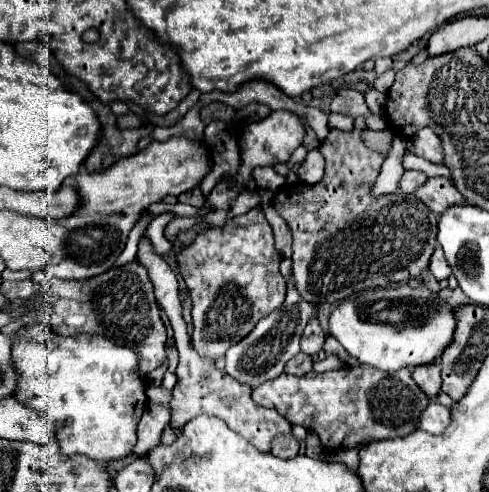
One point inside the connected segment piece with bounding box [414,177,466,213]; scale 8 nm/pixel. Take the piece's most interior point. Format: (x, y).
(437, 193)

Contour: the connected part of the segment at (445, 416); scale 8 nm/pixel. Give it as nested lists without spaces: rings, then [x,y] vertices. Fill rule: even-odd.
[[[432,401],[424,409],[418,427],[424,429],[424,431],[428,431],[428,433],[432,433],[432,435],[440,435],[450,425],[450,421],[452,421],[450,409],[444,407],[444,405],[440,405],[440,403],[436,403],[436,401]]]

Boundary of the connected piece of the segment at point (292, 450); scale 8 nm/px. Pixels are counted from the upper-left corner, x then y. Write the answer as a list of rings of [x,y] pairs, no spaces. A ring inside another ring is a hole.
[[[292,433],[276,437],[276,441],[272,443],[272,453],[276,453],[280,459],[292,459],[292,457],[296,457],[298,455],[298,443],[292,437]]]

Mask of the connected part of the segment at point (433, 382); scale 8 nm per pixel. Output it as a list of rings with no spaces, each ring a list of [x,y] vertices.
[[[436,359],[428,365],[414,367],[412,377],[420,385],[420,389],[424,389],[424,393],[428,393],[428,397],[436,397],[440,391],[440,361]]]

